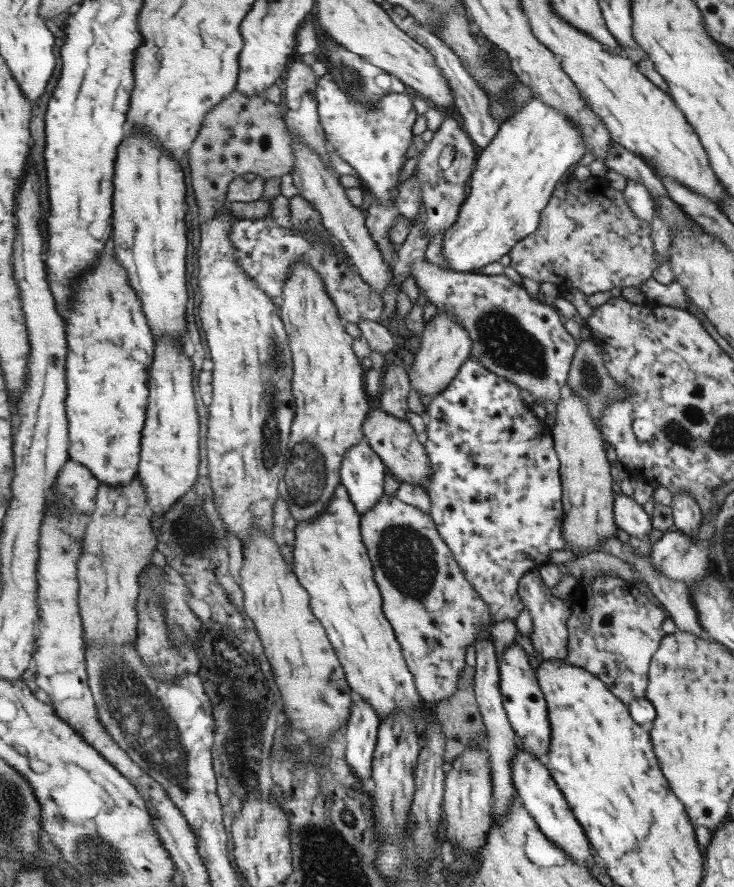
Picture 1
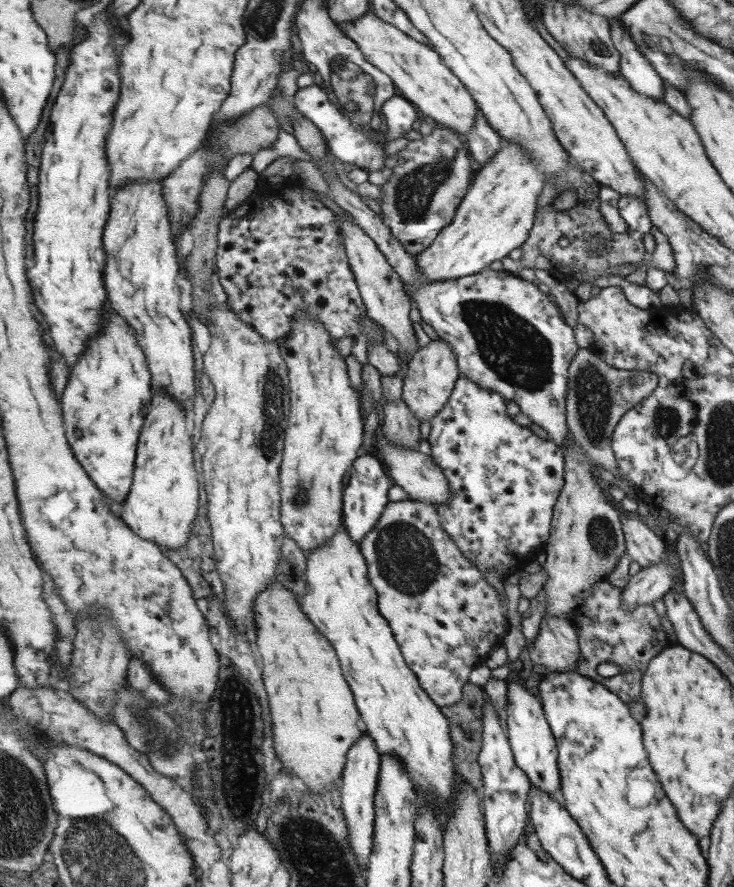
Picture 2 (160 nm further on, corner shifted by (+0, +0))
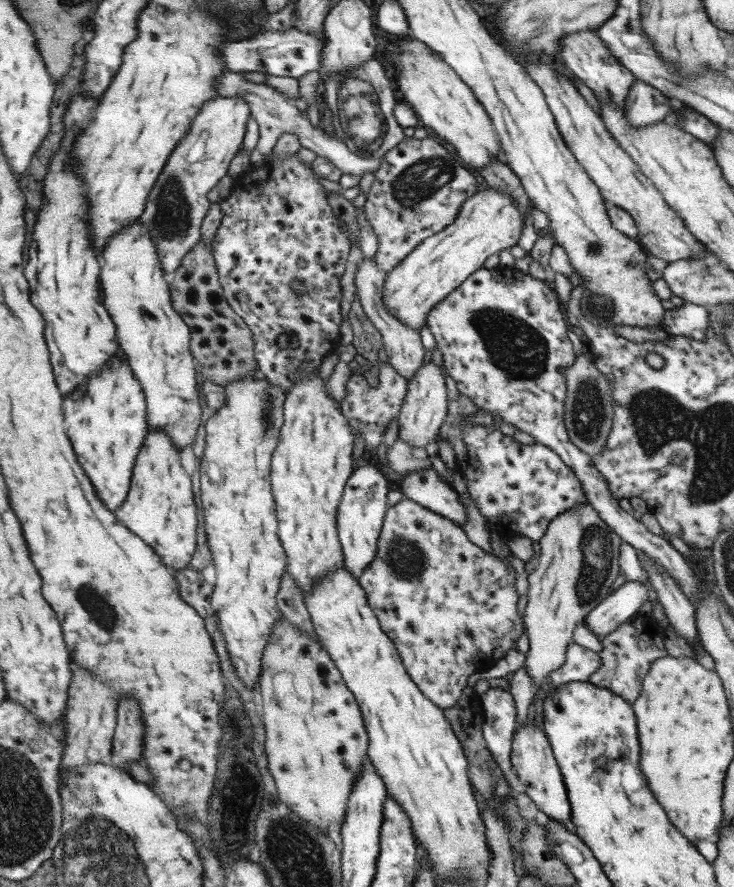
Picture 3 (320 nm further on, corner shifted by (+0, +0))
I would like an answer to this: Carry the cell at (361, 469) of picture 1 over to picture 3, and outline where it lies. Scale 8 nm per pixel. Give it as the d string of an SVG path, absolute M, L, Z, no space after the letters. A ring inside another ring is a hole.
M363 464L353 471L348 485L344 490L339 513L338 523L340 541L344 547L344 566L360 580L377 556L377 549L385 522L387 510L390 509L387 494L389 494L389 480L377 466Z

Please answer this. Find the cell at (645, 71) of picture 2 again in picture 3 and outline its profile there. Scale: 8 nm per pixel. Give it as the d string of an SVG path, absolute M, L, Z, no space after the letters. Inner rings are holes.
M642 80L633 81L623 109L628 122L636 128L664 120L670 114L667 98L661 91L645 84Z

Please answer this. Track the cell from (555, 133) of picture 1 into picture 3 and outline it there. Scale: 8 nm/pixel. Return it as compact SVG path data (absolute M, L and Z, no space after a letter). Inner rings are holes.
M488 189L477 192L463 205L457 220L447 229L426 238L391 273L384 286L385 307L421 332L428 326L428 317L454 290L457 290L473 273L485 266L487 258L499 254L501 250L515 246L525 228L524 217L519 203L508 190Z

